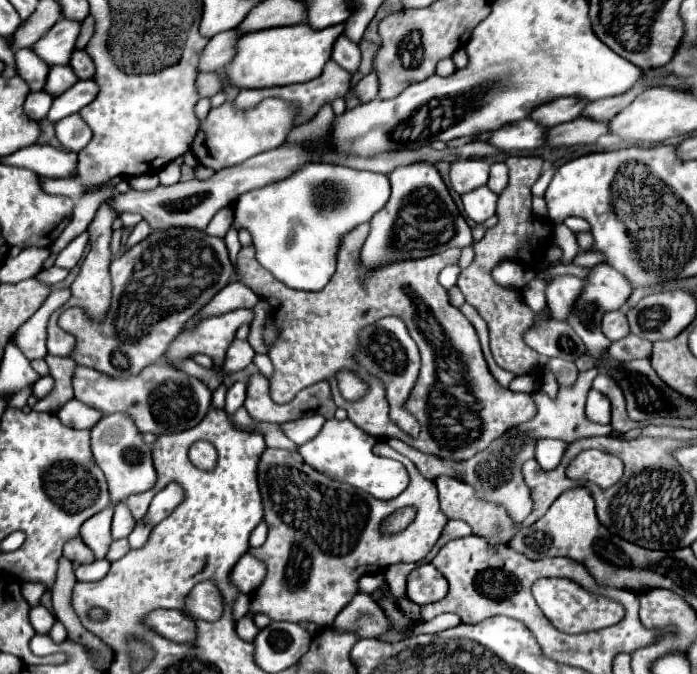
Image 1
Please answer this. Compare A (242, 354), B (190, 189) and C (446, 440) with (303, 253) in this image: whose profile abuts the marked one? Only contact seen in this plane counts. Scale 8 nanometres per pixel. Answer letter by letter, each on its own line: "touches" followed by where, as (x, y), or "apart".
A: apart
B: touches (270, 182)
C: touches (301, 289)

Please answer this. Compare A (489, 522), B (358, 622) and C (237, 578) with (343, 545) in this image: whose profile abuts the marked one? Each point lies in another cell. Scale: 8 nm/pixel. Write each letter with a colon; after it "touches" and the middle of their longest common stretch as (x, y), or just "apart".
A: touches (439, 501)
B: touches (342, 608)
C: touches (265, 569)

